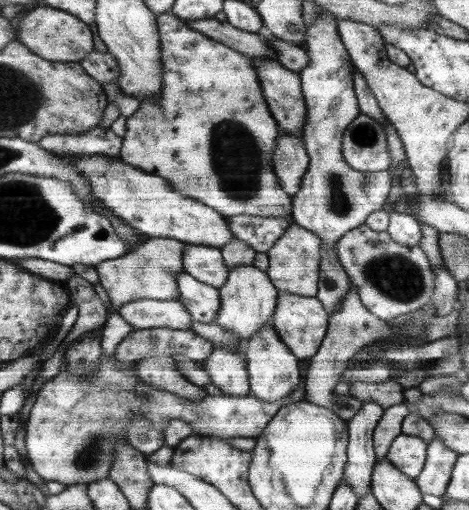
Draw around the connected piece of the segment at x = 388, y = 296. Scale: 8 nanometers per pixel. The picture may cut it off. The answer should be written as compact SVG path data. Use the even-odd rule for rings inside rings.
M363 223L346 232L335 244L339 263L353 287L358 288L361 301L383 321L391 322L404 314L420 310L434 294L434 271L426 251L395 242L387 231L371 230Z

